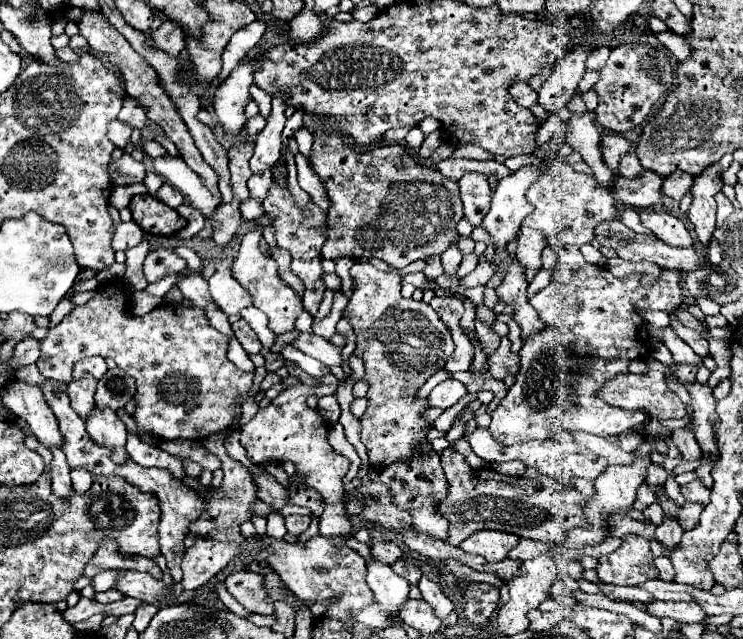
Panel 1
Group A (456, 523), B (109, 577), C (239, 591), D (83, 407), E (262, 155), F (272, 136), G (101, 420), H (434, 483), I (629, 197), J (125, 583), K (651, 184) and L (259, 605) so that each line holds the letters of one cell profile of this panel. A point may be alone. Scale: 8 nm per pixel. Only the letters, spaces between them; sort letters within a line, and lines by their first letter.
A
B
C L
D
E F
G
H
I K
J

